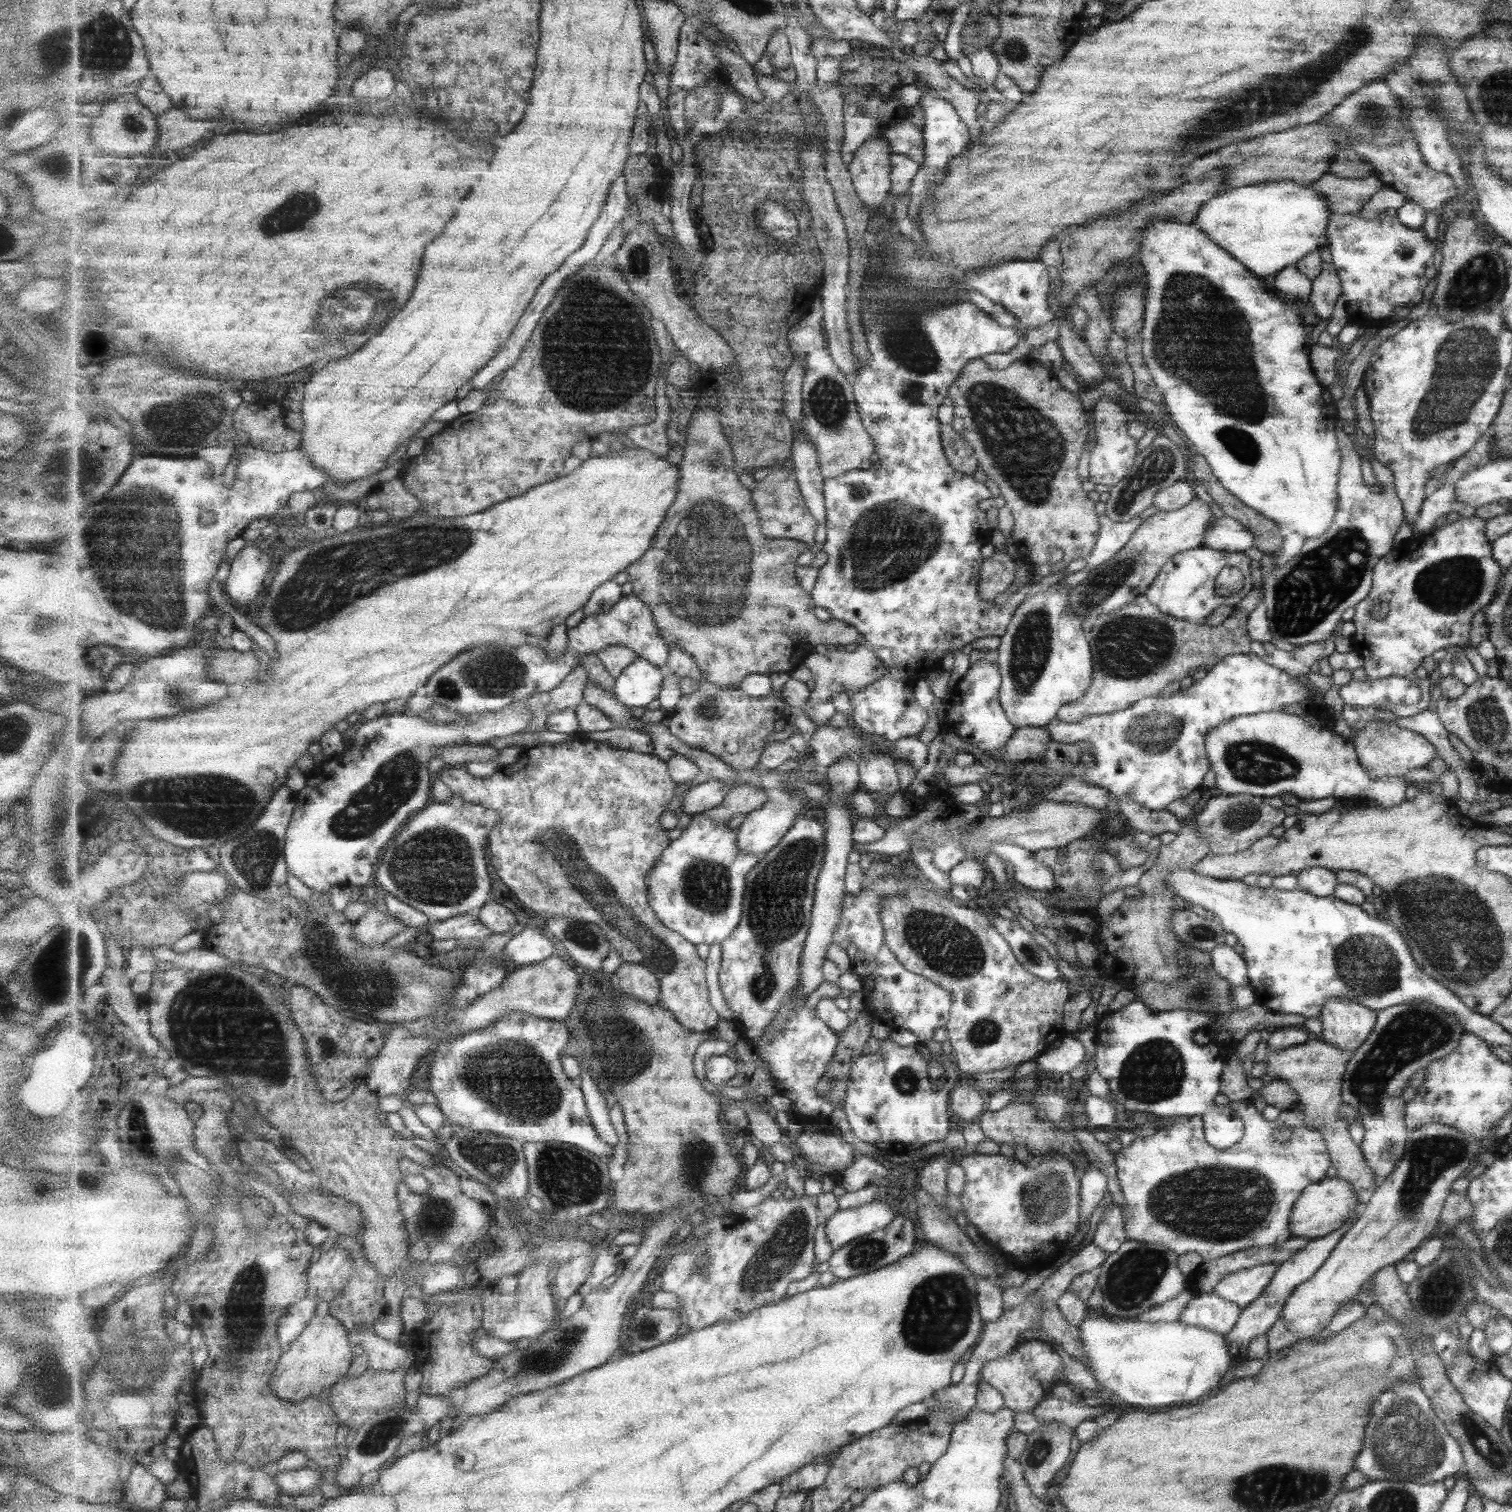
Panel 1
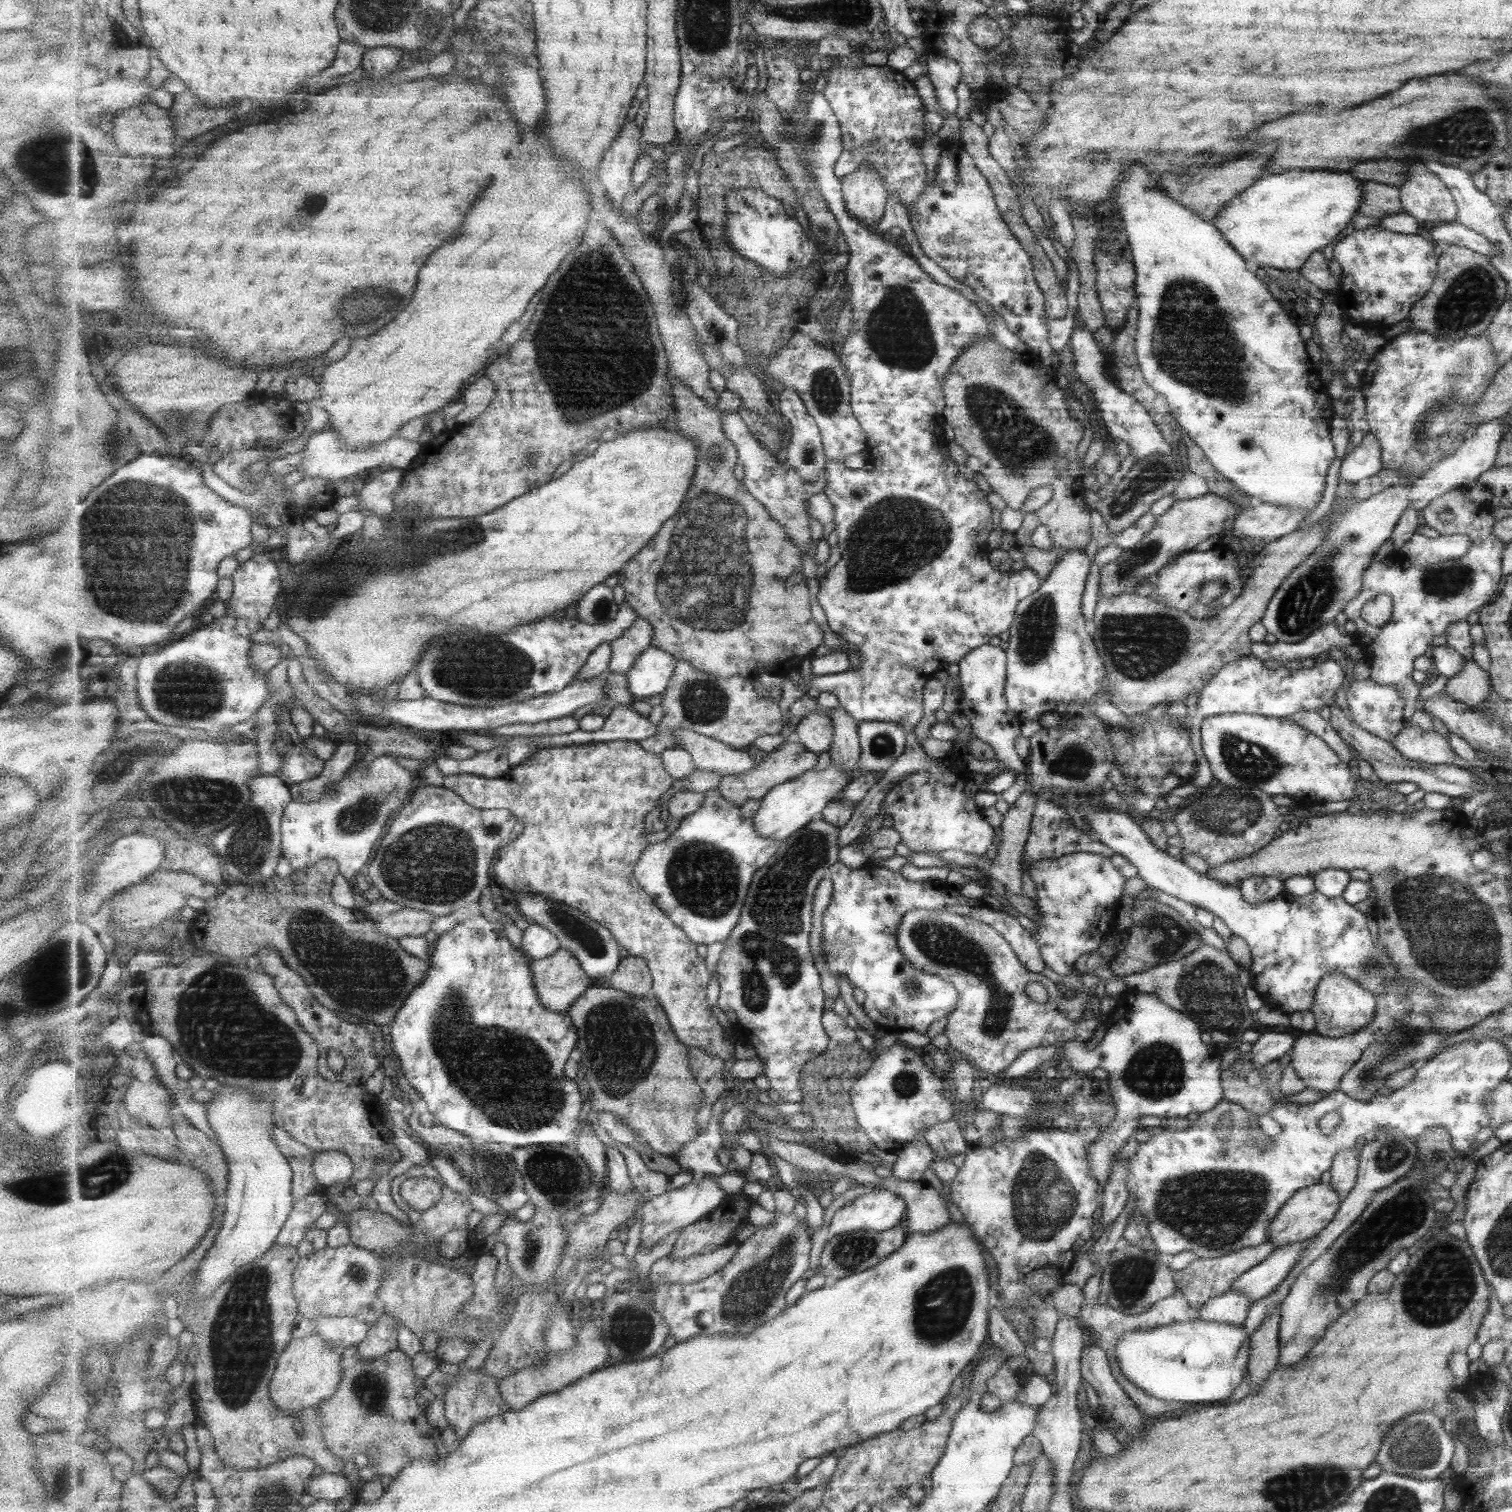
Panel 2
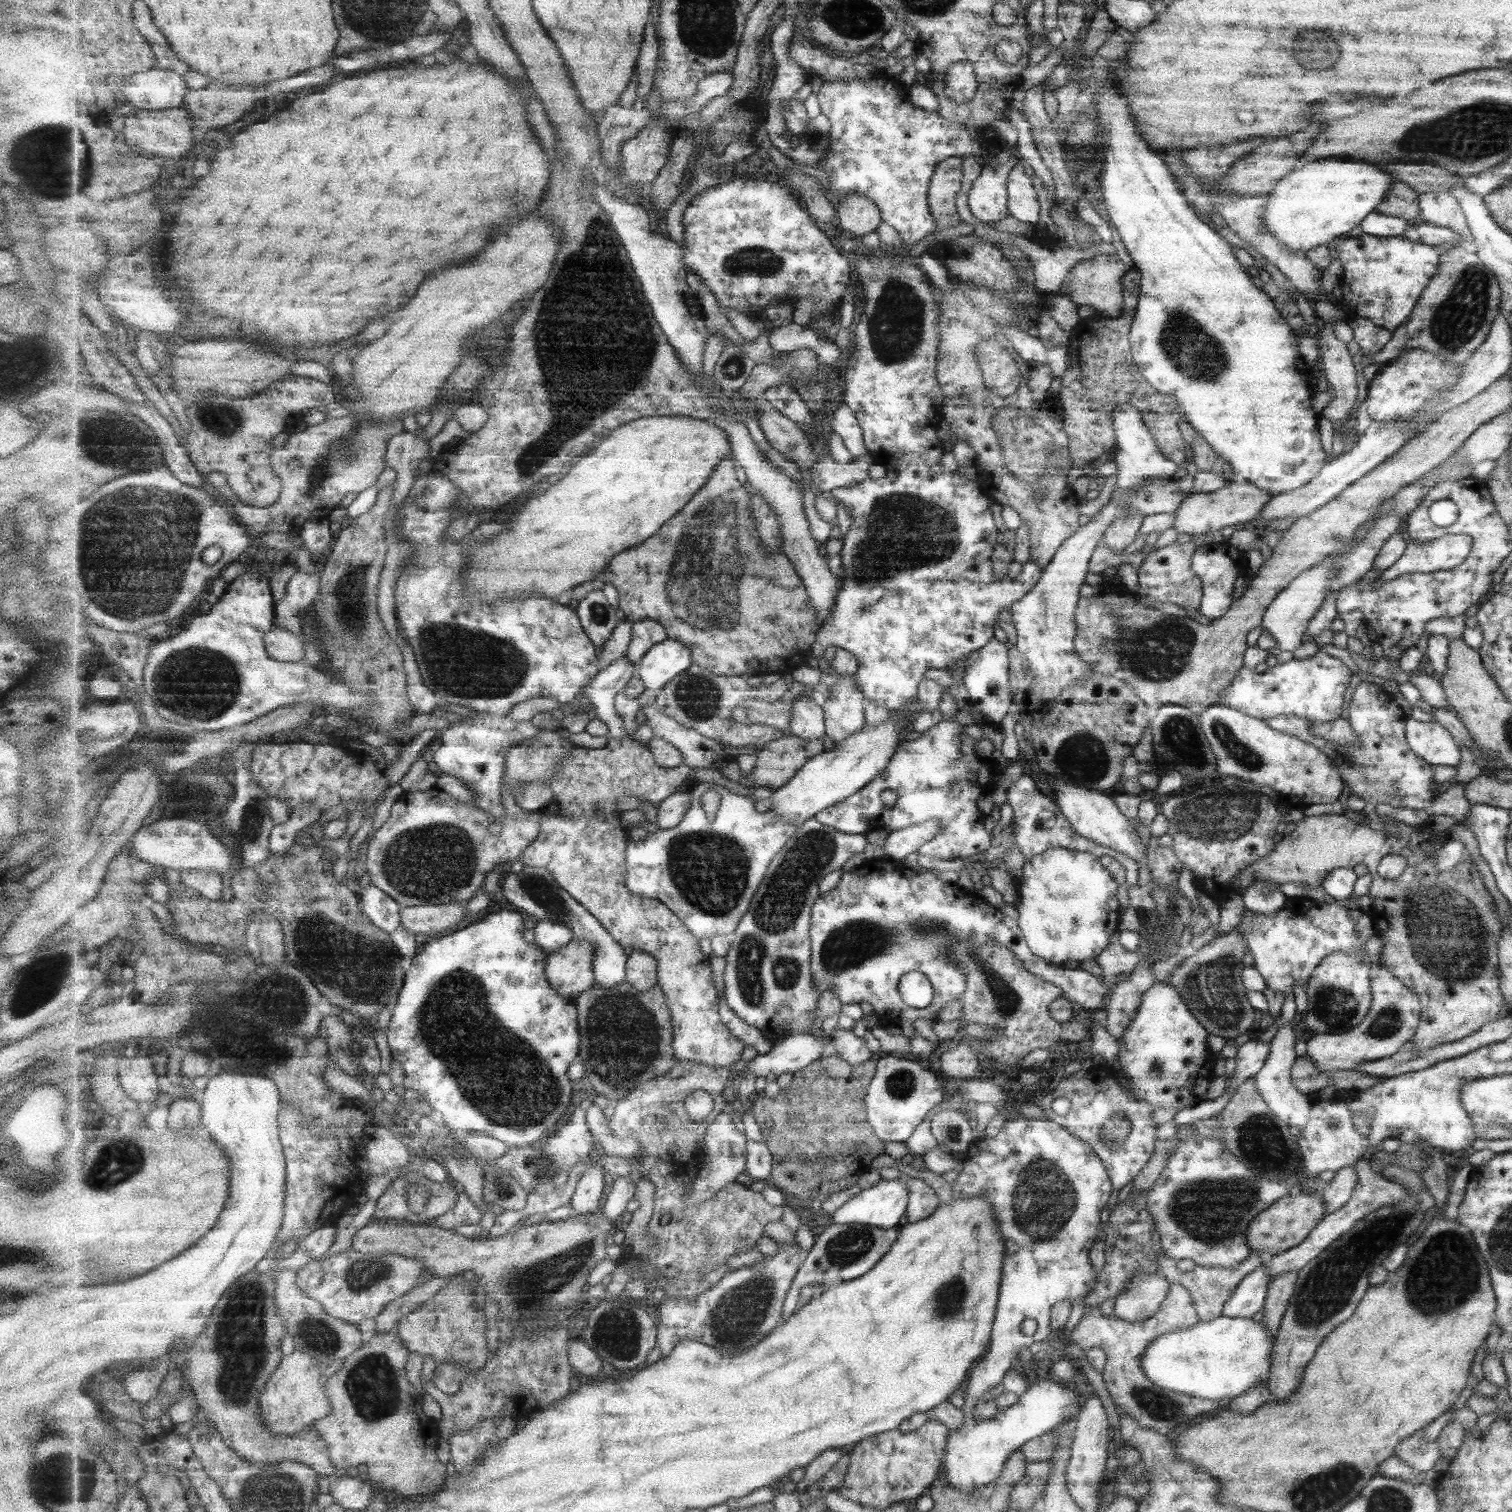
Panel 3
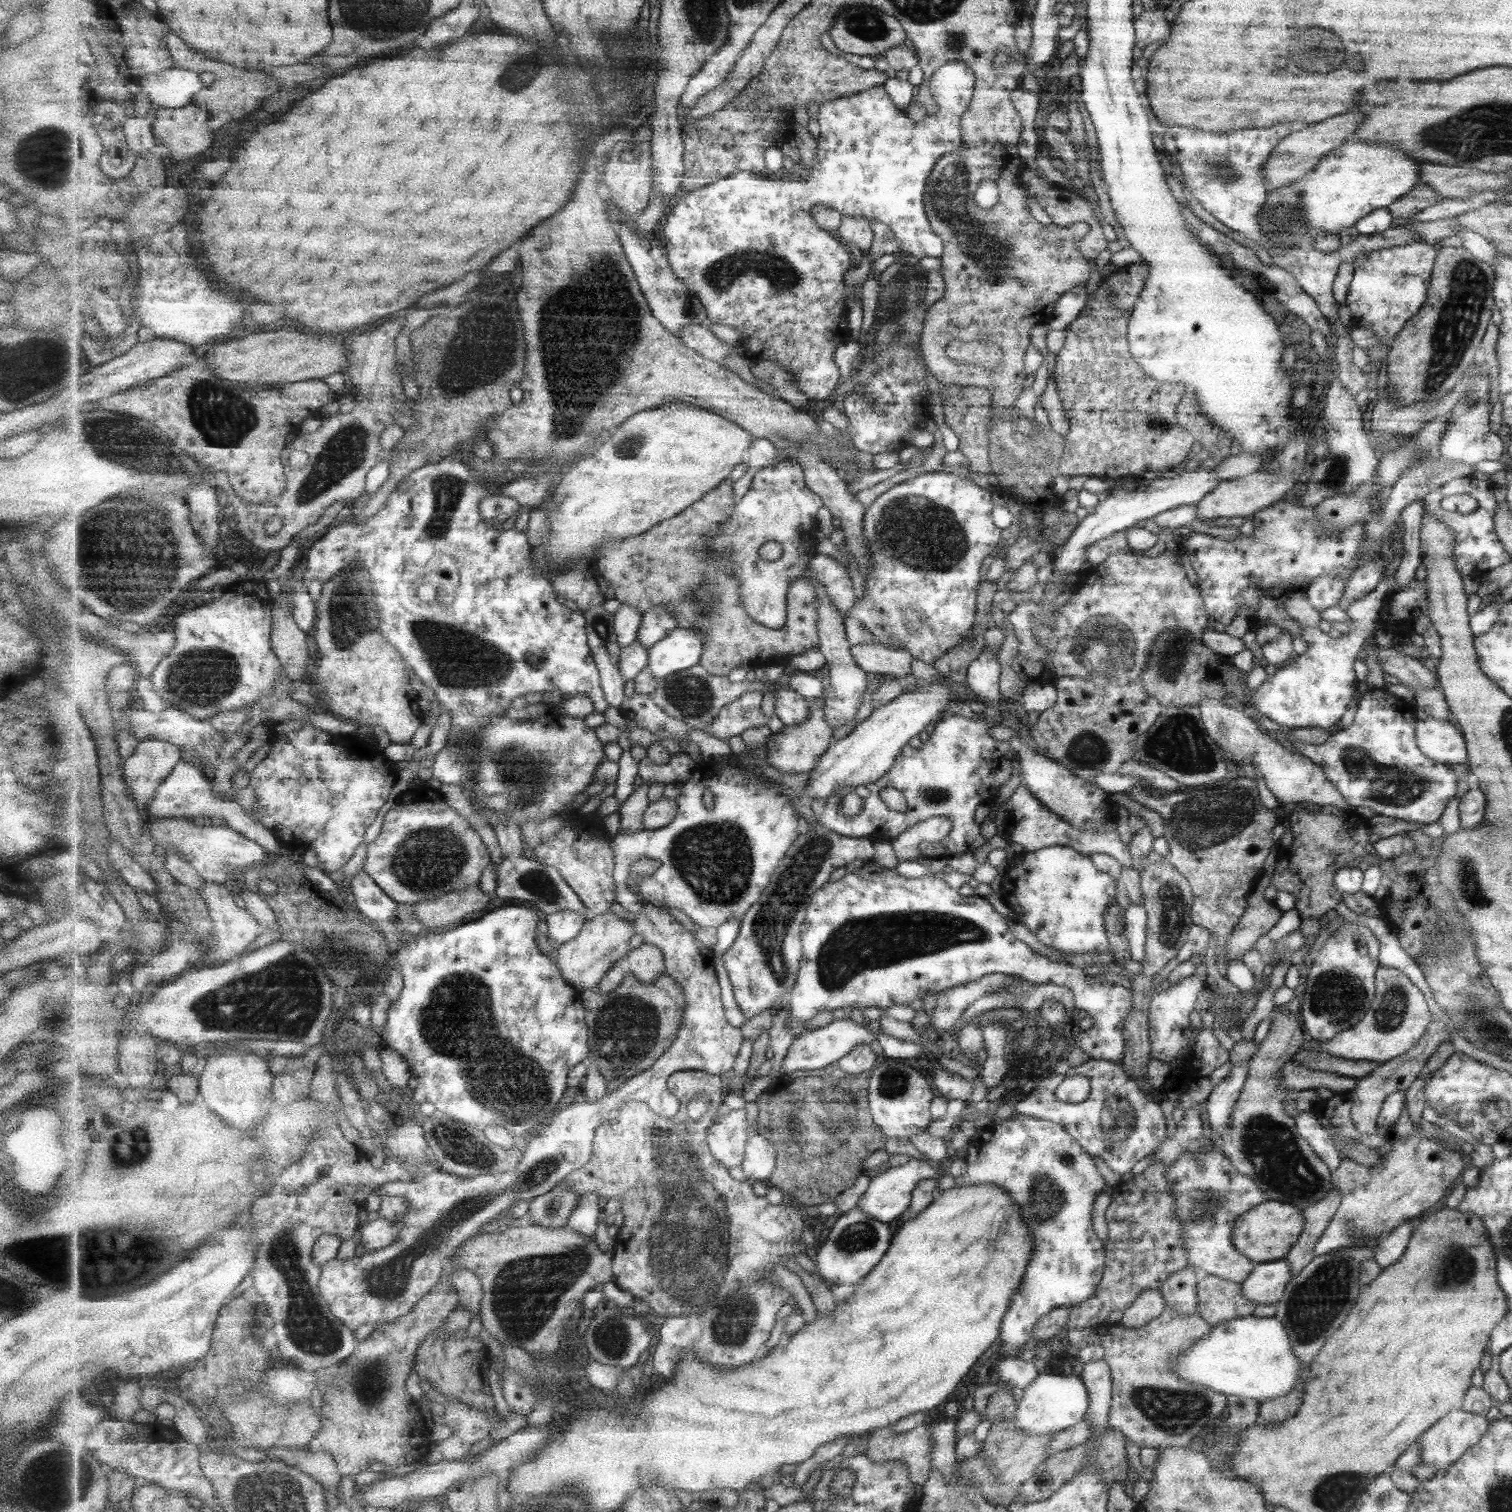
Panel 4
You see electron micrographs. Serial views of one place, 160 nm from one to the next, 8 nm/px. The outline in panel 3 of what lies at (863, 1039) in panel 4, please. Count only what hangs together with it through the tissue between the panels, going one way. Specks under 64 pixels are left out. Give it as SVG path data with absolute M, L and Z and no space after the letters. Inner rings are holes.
M791 1034L786 1036L785 1040L773 1045L769 1052L749 1060L747 1071L764 1077L769 1074L779 1077L788 1072L794 1074L829 1056L832 1049L833 1044L824 1041L819 1035Z

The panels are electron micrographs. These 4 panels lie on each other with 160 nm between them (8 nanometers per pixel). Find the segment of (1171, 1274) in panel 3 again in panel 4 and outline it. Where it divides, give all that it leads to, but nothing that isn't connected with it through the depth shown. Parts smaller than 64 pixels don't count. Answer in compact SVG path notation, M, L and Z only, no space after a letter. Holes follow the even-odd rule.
M1199 1275L1195 1296L1198 1302L1196 1314L1209 1327L1223 1321L1252 1316L1255 1308L1243 1298L1240 1285L1216 1276Z

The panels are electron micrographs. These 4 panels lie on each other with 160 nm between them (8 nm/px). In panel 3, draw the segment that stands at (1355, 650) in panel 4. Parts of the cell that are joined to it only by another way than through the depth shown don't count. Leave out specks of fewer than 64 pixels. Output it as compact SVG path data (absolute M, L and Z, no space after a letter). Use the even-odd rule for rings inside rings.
M1445 534L1421 544L1412 540L1406 544L1402 555L1380 574L1378 580L1387 582L1400 574L1425 574L1453 568L1467 556L1470 546L1467 535ZM1321 650L1309 658L1293 658L1281 664L1277 663L1261 673L1242 666L1215 704L1265 722L1275 716L1290 715L1305 719L1309 723L1329 723L1341 716L1343 692L1351 675L1339 659Z

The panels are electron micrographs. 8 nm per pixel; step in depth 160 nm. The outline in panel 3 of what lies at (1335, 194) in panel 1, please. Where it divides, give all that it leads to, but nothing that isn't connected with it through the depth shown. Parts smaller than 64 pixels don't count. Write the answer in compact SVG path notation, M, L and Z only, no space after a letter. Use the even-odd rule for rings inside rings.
M1394 181L1381 204L1378 204L1373 211L1401 218L1403 221L1416 218L1419 214L1418 194L1404 182Z

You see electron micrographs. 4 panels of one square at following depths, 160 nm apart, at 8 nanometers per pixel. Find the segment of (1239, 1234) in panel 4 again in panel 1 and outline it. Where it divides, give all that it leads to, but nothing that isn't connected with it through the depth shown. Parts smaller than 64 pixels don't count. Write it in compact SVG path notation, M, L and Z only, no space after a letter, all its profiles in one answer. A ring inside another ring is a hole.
M1339 1178L1321 1180L1315 1184L1305 1186L1299 1198L1295 1200L1289 1217L1289 1231L1297 1238L1316 1239L1335 1230L1339 1230L1347 1220L1355 1220L1355 1206L1359 1206L1357 1192Z

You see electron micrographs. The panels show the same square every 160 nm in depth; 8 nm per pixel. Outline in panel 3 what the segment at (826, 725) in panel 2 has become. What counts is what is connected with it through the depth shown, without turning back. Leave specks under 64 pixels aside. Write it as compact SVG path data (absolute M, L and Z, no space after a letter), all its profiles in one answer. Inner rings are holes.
M804 693L793 700L793 718L791 718L791 734L809 742L823 740L826 736L826 712L813 703Z

